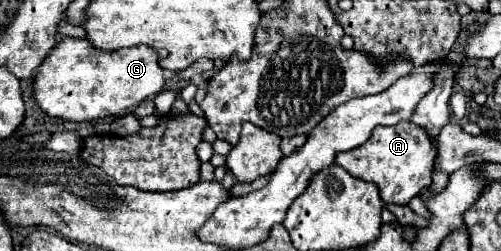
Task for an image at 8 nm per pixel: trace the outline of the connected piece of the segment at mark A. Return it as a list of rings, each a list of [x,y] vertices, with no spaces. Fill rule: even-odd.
[[[399,122],[395,126],[375,128],[365,144],[347,152],[339,152],[335,164],[343,166],[351,176],[359,180],[377,184],[385,204],[407,204],[413,196],[431,186],[433,160],[435,146],[427,130],[413,122]]]

